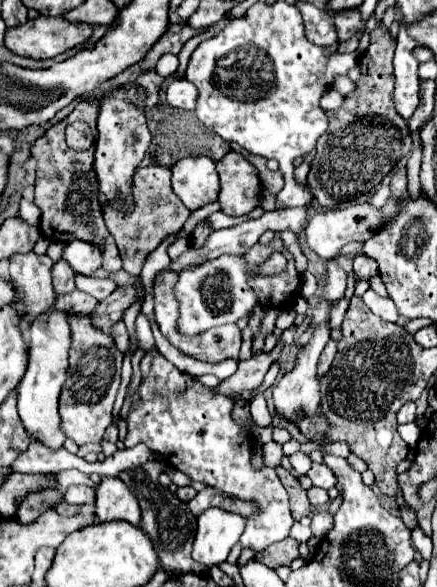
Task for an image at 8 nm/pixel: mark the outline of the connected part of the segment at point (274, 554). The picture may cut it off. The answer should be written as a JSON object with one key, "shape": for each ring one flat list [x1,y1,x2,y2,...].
{"shape":[[285,538,277,544,271,544,269,548,261,550,255,558,263,564,267,564,269,568,279,568,279,566,289,566,295,558,299,556,297,550,297,540,293,538]]}

